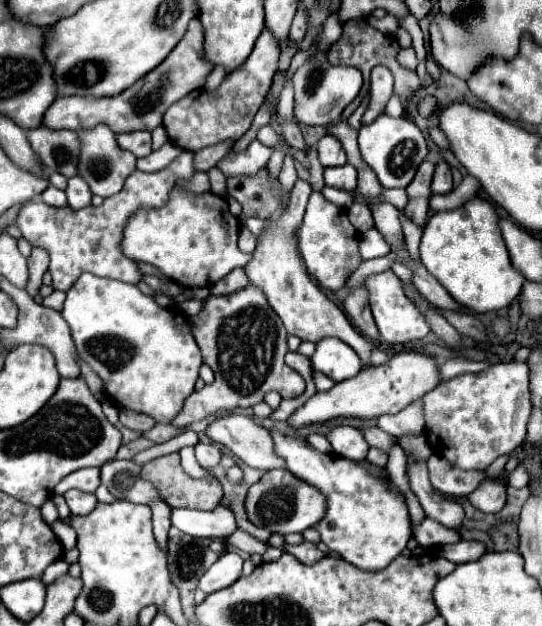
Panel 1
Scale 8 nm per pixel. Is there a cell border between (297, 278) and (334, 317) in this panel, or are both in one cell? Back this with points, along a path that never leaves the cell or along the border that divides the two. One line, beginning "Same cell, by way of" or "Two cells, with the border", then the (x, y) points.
Same cell, by way of (300, 303)

